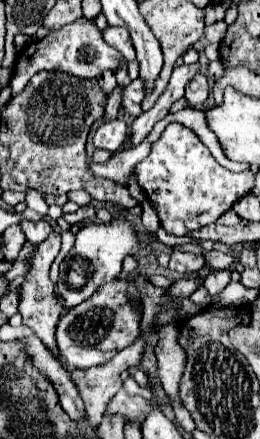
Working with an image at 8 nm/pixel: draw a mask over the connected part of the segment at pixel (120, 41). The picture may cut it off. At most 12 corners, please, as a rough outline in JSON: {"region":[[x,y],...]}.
{"region":[[108,26],[104,40],[126,60],[136,60],[126,28]]}

